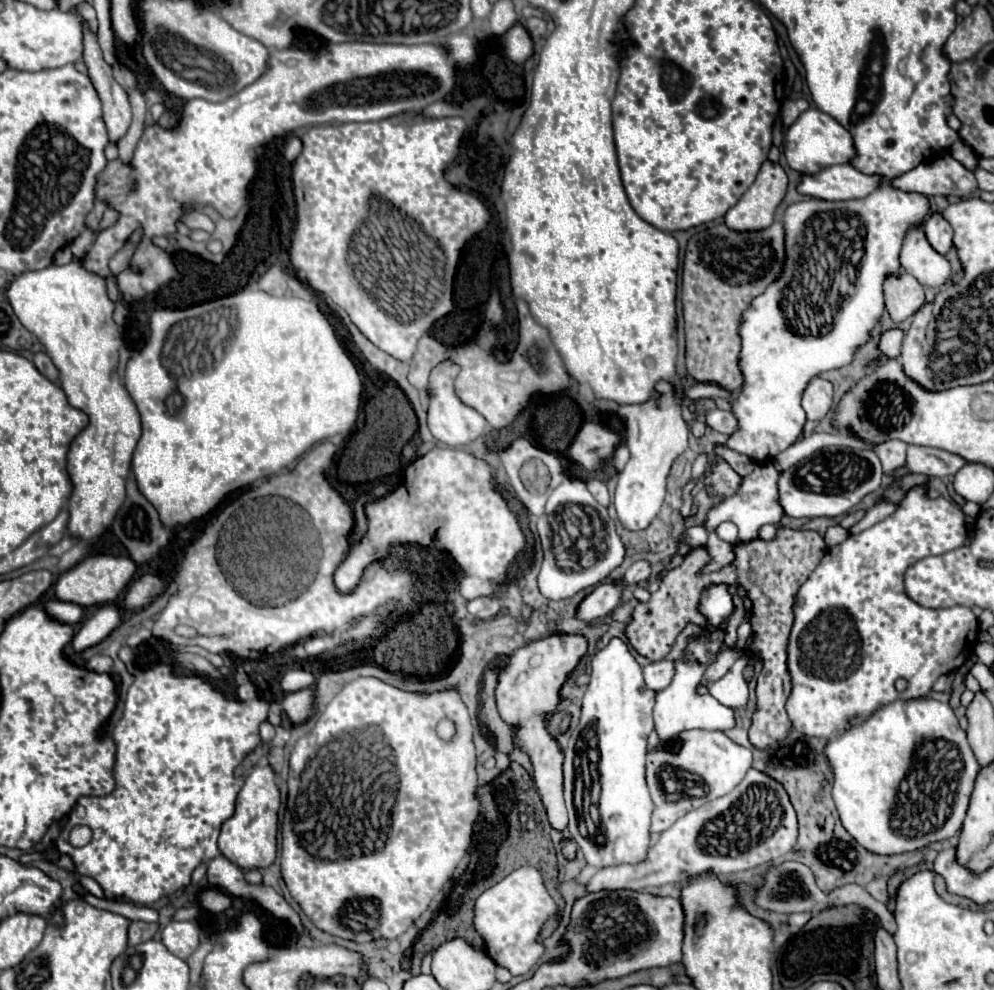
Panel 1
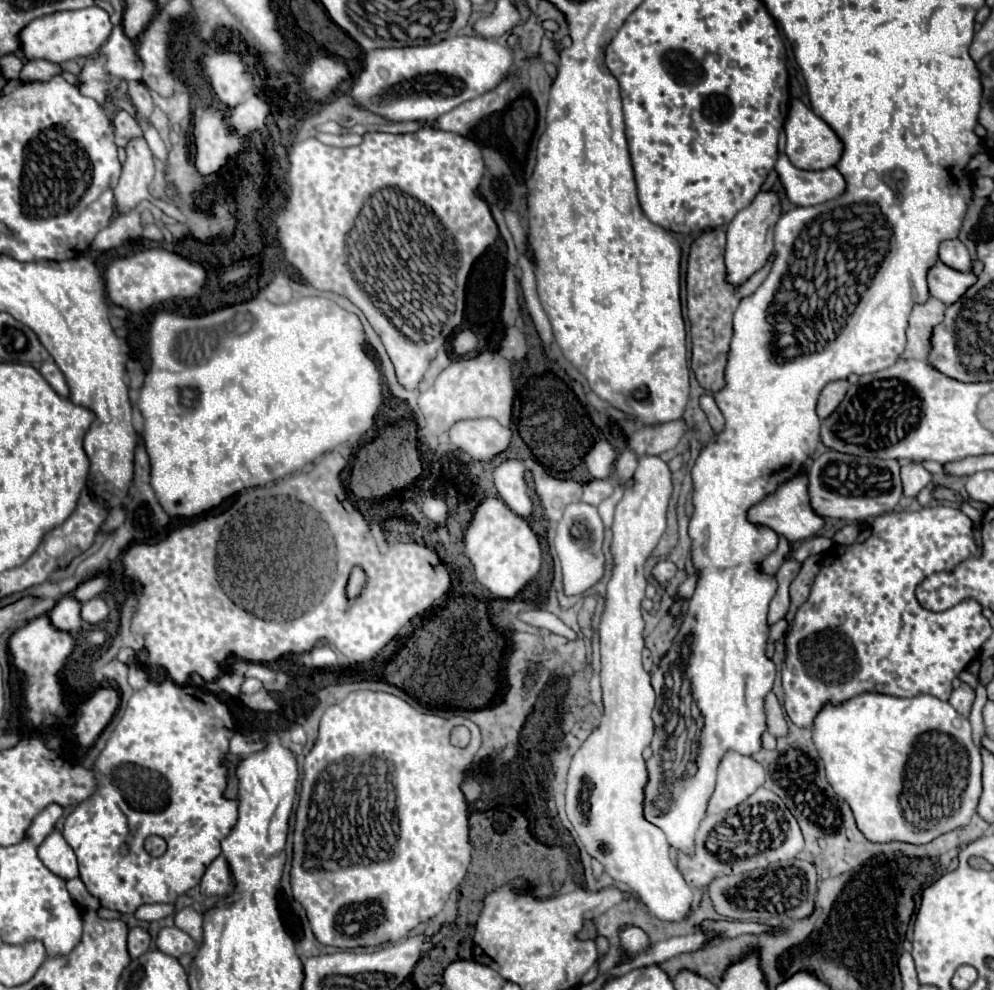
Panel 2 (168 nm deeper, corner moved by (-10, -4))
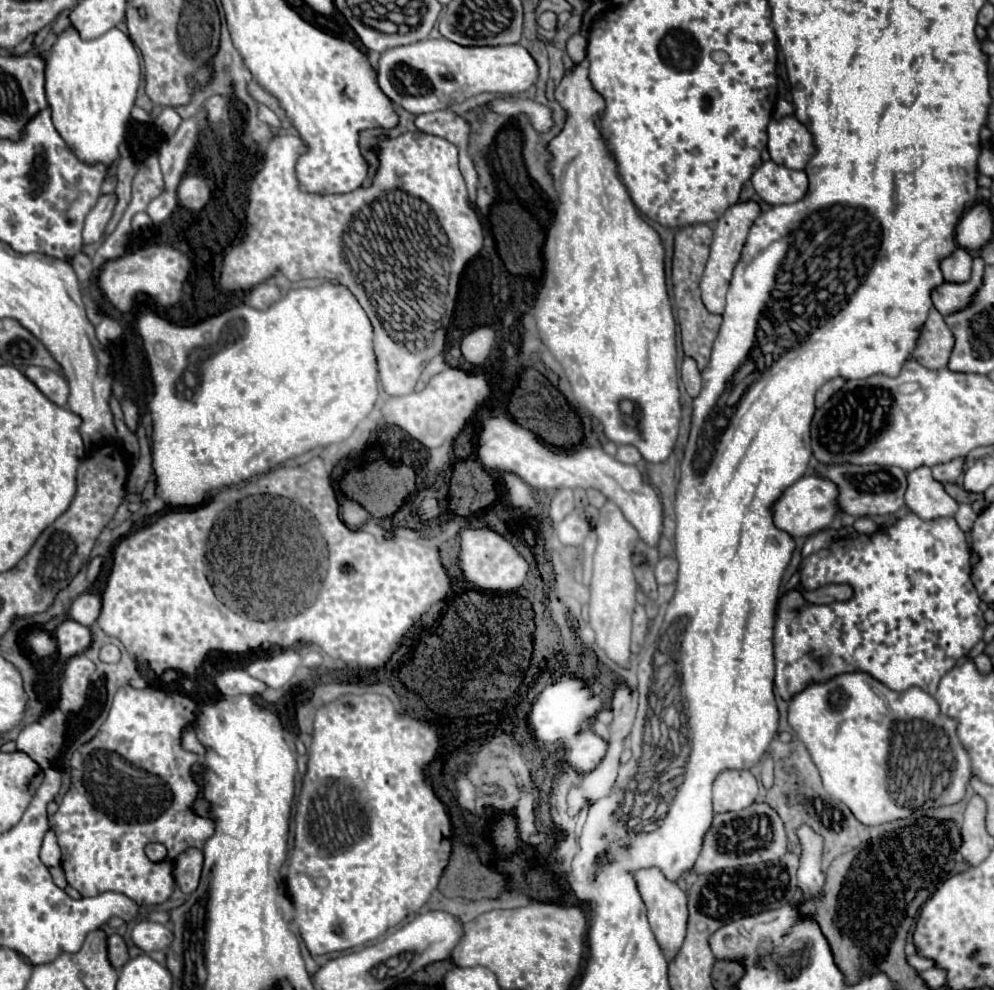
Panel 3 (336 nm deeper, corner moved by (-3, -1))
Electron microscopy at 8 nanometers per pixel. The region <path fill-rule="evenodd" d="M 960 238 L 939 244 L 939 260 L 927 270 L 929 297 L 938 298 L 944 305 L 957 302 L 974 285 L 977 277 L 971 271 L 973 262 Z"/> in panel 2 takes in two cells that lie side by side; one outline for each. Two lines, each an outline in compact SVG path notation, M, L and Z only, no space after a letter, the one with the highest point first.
M958 237L939 244L939 259L950 268L960 272L971 272L973 262L970 257L966 246Z
M937 260L927 270L929 297L938 298L944 305L957 302L969 286L976 283L977 277L971 272L960 272Z

